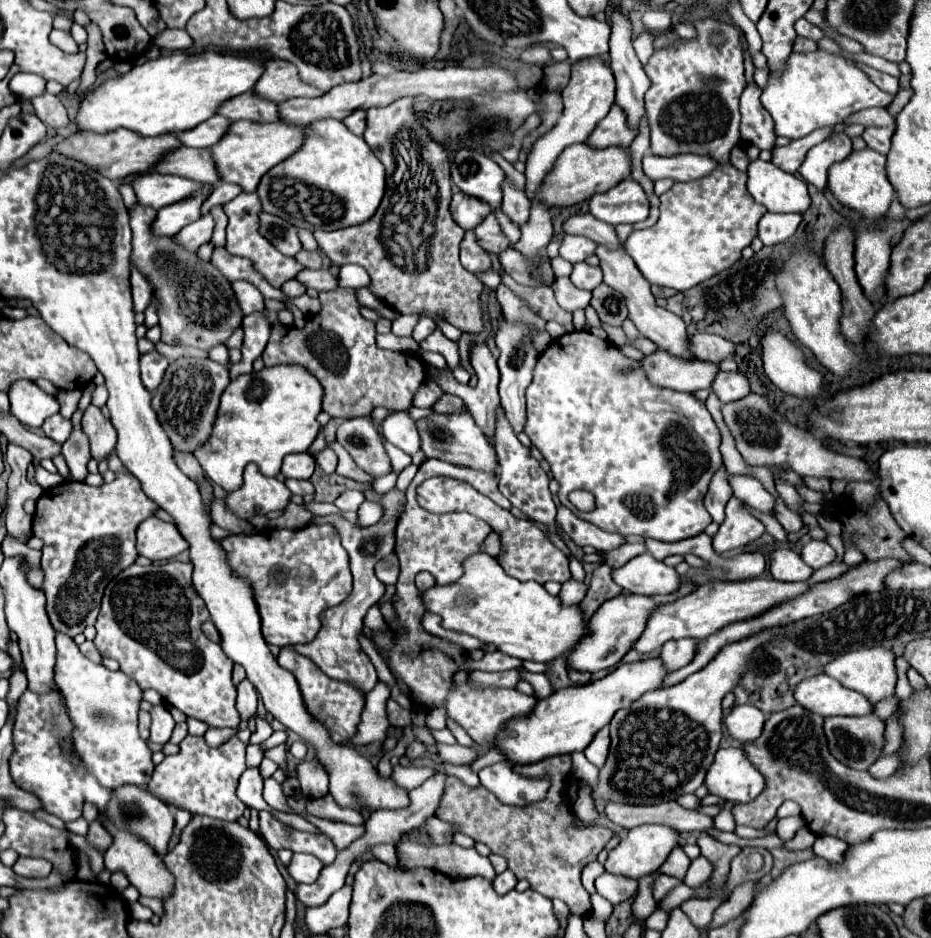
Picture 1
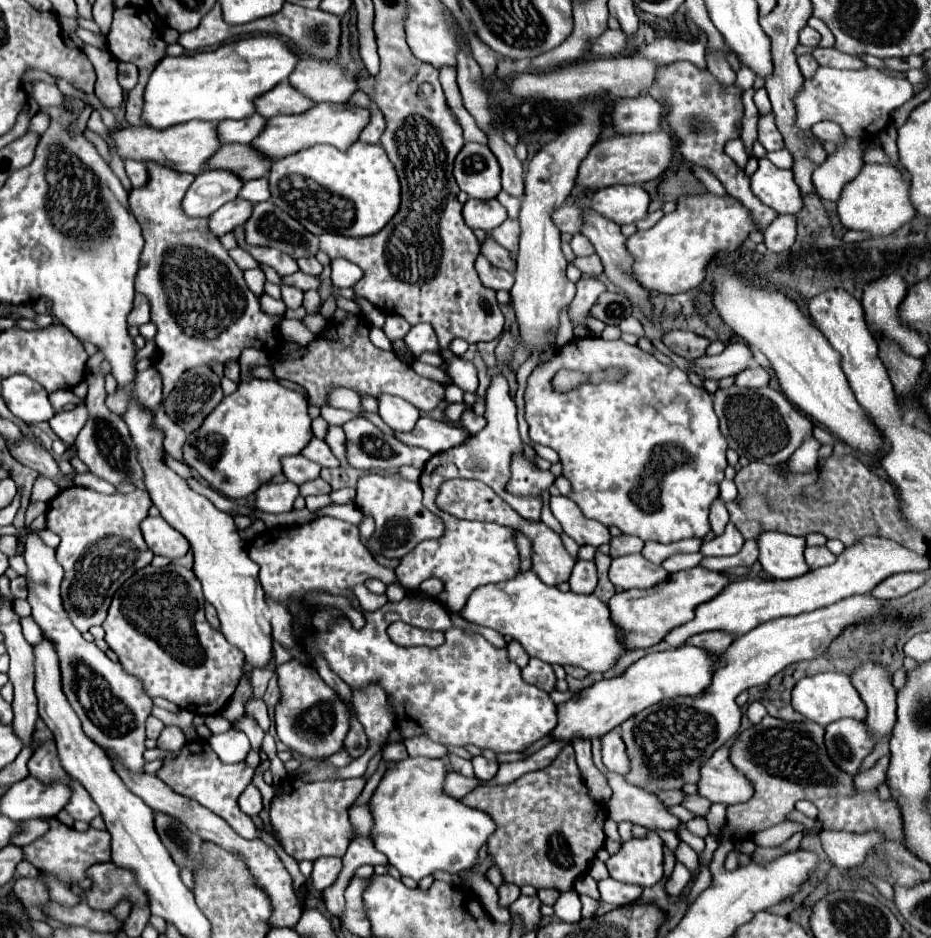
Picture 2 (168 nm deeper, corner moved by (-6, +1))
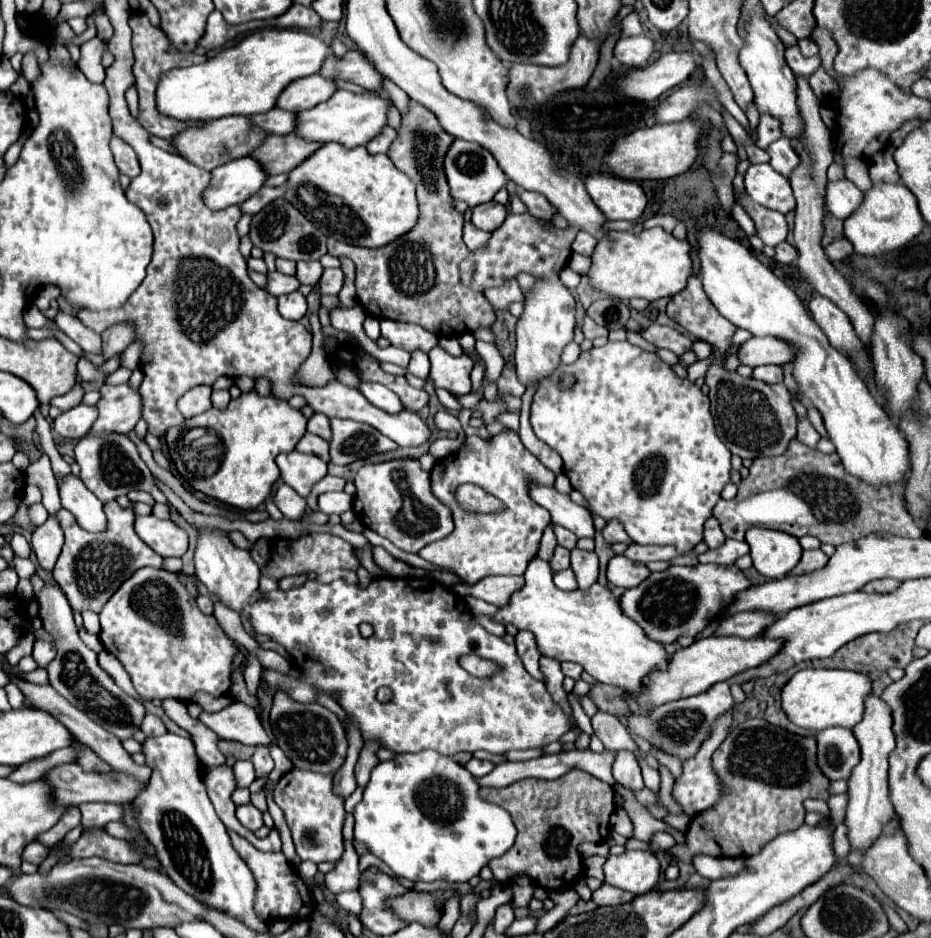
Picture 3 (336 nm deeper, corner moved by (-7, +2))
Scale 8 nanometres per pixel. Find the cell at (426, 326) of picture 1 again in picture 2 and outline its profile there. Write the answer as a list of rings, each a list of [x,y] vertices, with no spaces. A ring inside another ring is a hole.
[[[428,323],[414,325],[414,327],[406,333],[404,343],[406,343],[406,347],[410,349],[410,353],[412,353],[414,357],[418,357],[418,355],[422,355],[422,353],[426,353],[426,351],[434,351],[434,353],[440,351],[436,333],[434,333],[434,329],[432,329]]]

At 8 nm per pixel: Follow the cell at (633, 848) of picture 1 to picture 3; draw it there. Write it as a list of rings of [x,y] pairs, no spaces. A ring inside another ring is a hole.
[[[627,850],[619,856],[609,856],[603,870],[605,882],[635,896],[653,890],[661,876],[661,864],[655,854],[643,850]]]

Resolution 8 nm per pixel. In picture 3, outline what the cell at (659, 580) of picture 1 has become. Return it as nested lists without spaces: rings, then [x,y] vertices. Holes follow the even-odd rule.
[[[613,556],[607,566],[607,580],[619,588],[635,588],[647,578],[649,568],[643,562],[629,560],[625,556]]]

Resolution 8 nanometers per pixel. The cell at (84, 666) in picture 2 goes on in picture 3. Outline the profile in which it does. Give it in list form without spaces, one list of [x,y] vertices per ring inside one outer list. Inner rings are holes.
[[[45,584],[43,590],[37,594],[37,602],[39,602],[39,618],[43,622],[43,628],[47,634],[55,638],[55,648],[57,648],[55,660],[47,666],[49,684],[75,708],[83,710],[91,720],[95,720],[107,732],[115,734],[119,740],[133,738],[133,734],[141,728],[141,722],[145,718],[145,706],[139,700],[125,694],[115,684],[115,680],[97,664],[97,654],[91,648],[87,648],[77,634],[73,610],[59,586]]]

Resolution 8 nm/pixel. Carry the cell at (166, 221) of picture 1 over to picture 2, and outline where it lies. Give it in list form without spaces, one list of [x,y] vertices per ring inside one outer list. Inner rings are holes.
[[[210,169],[196,175],[190,185],[182,207],[190,217],[208,217],[224,203],[238,197],[244,181],[226,169]]]

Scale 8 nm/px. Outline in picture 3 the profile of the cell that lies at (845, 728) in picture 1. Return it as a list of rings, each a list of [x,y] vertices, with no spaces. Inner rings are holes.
[[[833,726],[817,734],[819,768],[829,780],[849,778],[861,760],[861,748],[849,728]]]

